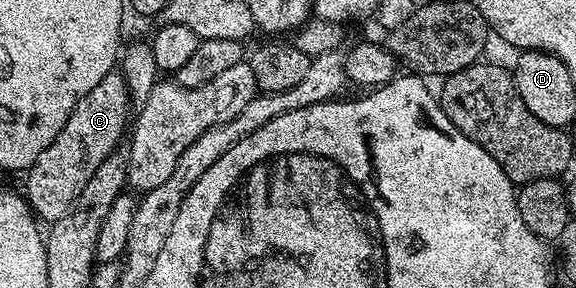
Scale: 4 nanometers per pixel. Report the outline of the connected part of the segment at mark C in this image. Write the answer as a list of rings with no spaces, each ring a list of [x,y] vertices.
[[[112,70],[78,105],[74,105],[74,113],[62,125],[62,133],[46,150],[34,165],[28,168],[26,178],[28,178],[28,193],[26,200],[35,214],[37,220],[51,225],[58,221],[76,202],[78,193],[82,193],[82,188],[86,186],[86,181],[94,177],[94,169],[110,157],[121,146],[120,138],[125,138],[130,127],[130,100],[128,97],[128,86],[124,76],[119,70]]]

